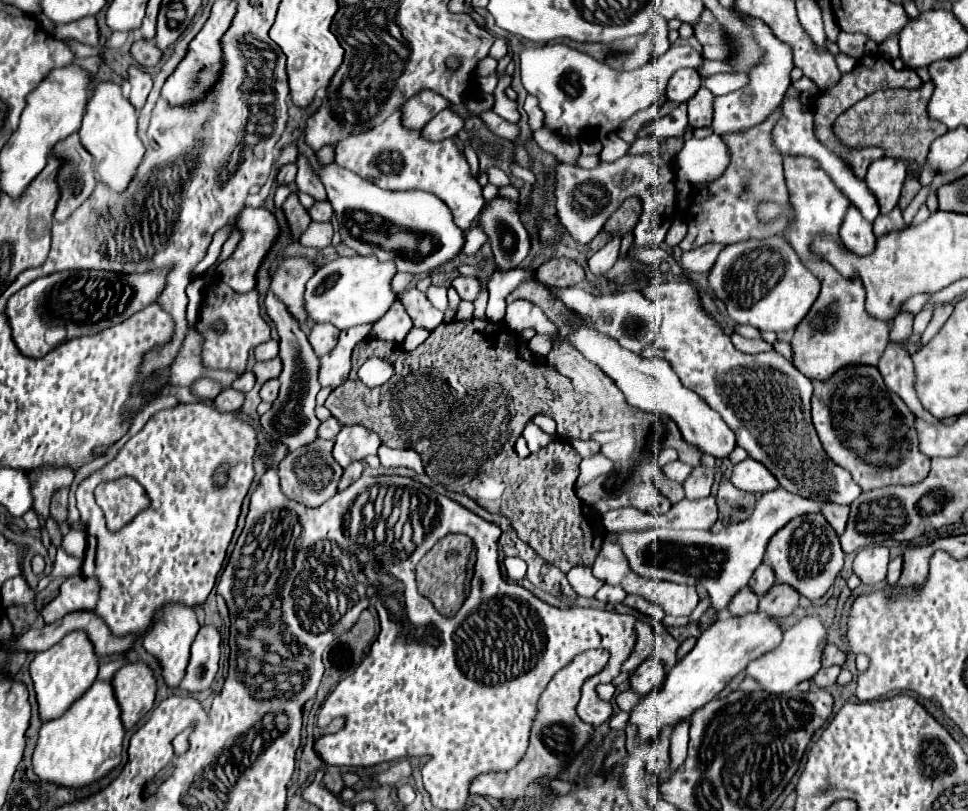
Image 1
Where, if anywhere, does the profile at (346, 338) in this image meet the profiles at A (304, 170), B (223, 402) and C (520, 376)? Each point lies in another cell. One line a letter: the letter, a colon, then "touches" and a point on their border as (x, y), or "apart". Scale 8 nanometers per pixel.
A: apart
B: apart
C: touches (350, 363)

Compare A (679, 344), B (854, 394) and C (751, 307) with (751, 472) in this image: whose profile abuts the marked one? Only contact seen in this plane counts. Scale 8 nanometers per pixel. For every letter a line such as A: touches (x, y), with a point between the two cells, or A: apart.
A: touches (765, 467)
B: apart
C: apart

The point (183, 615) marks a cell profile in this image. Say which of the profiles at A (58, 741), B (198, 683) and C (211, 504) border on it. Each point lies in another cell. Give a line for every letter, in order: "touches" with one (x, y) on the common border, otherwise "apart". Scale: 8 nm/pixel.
A: apart
B: touches (189, 657)
C: touches (161, 610)

